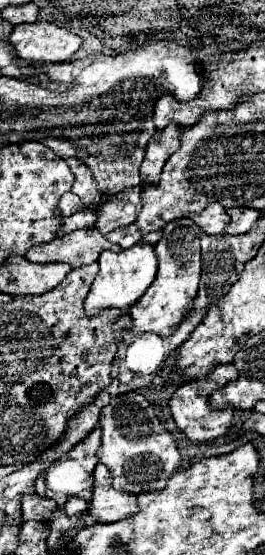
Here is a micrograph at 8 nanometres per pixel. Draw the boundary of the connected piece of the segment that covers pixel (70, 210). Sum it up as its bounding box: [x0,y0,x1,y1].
[59,192,81,218]

